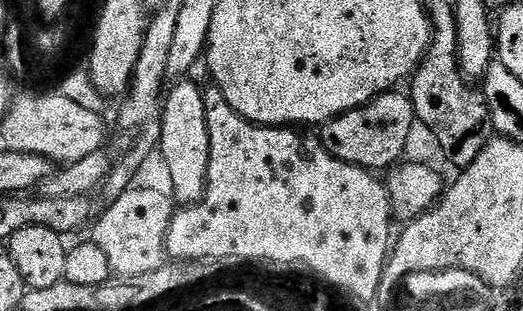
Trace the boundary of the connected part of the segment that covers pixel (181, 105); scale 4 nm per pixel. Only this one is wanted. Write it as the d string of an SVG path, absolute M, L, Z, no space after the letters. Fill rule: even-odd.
M179 80L175 87L168 89L163 104L163 119L161 120L161 140L158 153L163 154L163 166L167 169L167 178L171 181L174 197L180 198L180 203L194 204L203 197L203 191L207 188L207 173L209 172L209 152L211 141L207 131L207 100L204 91L199 91L199 86L191 80Z

